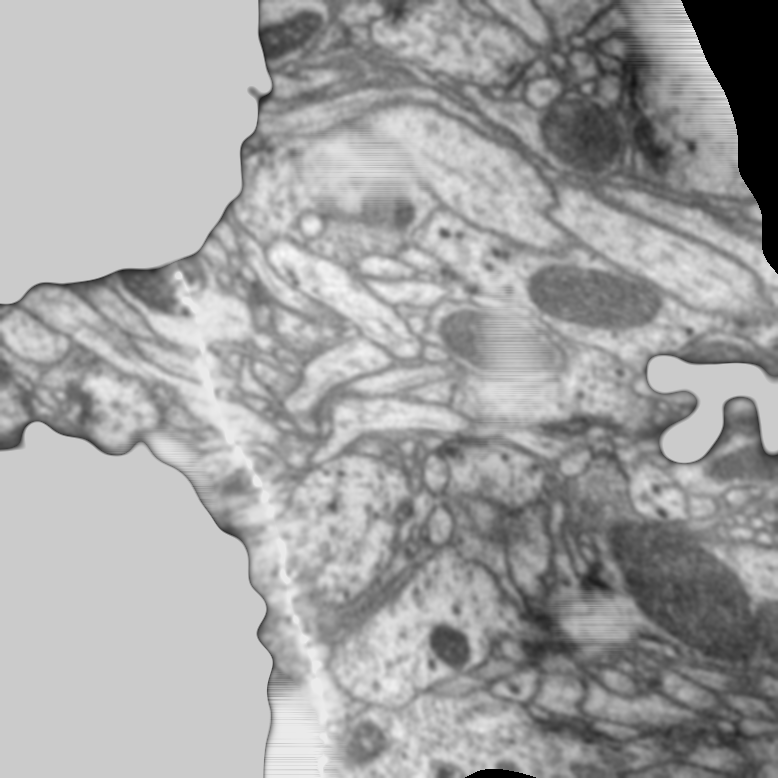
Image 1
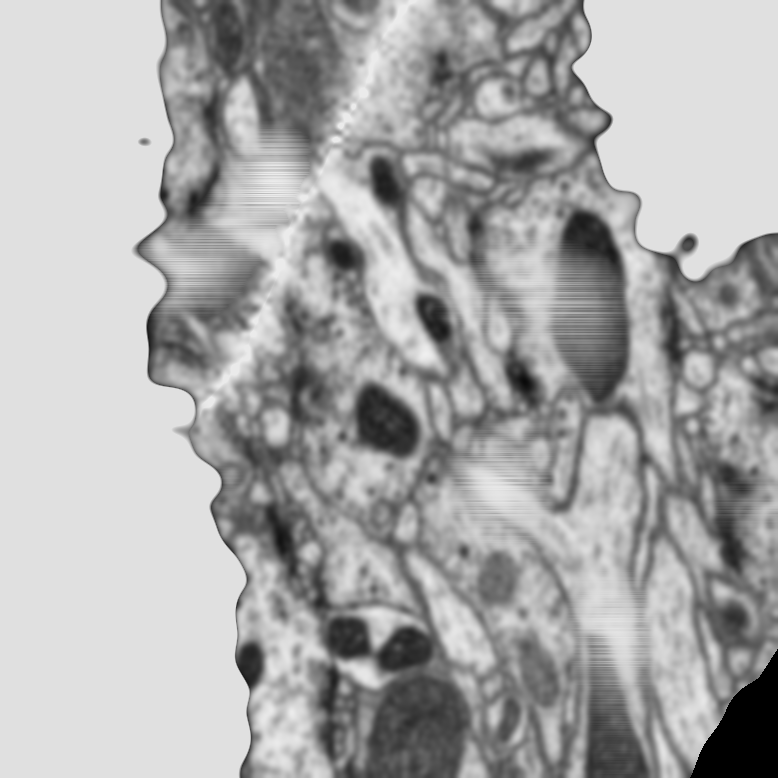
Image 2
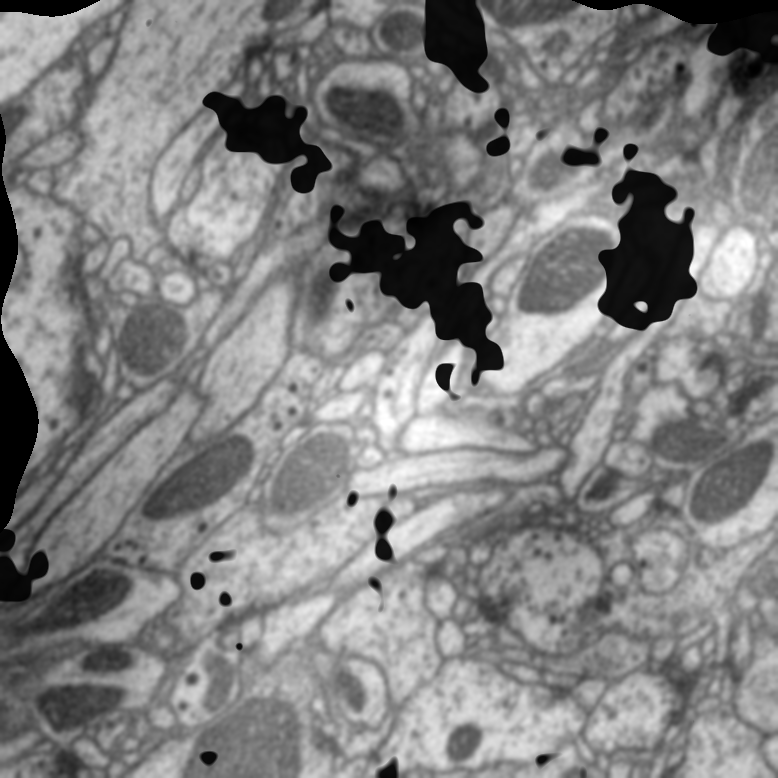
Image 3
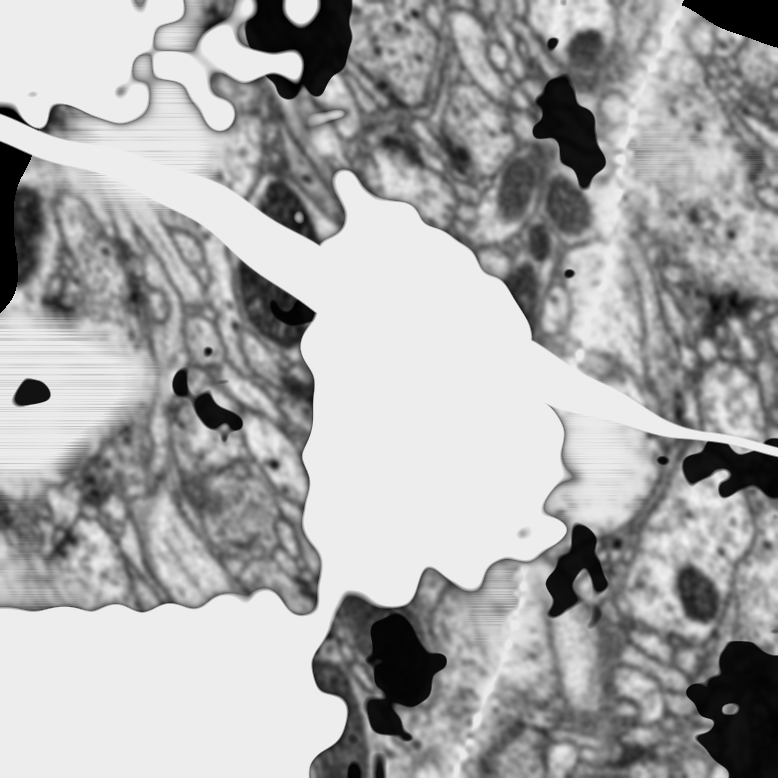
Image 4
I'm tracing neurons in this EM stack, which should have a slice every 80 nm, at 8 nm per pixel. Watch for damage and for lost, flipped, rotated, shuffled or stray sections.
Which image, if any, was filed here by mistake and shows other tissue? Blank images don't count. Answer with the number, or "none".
none

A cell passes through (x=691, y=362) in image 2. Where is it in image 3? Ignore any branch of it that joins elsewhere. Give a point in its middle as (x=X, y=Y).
(x=176, y=287)

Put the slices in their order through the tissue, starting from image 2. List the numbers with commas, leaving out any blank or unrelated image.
2, 3, 1, 4

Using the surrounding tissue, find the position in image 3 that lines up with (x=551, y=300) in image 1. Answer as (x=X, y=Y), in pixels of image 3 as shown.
(x=241, y=462)

